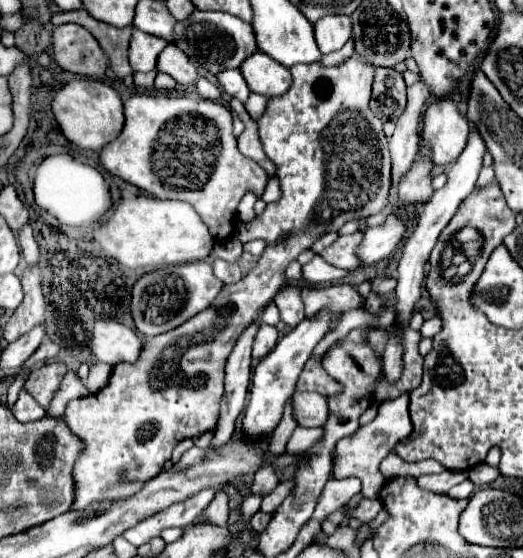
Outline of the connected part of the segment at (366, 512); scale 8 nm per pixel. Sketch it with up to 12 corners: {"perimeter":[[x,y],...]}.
{"perimeter":[[364,498],[352,518],[370,522],[382,510],[378,500]]}

